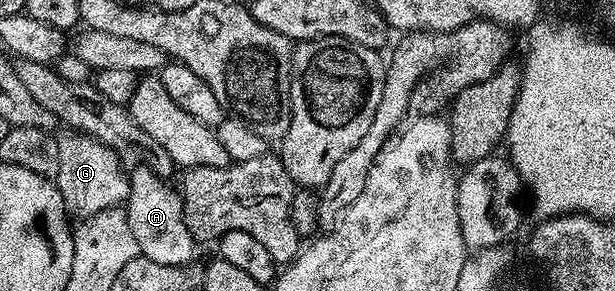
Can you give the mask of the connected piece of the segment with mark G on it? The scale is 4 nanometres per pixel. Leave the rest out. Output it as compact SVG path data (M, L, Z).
M66 129L63 132L63 135L57 136L60 149L60 173L56 182L67 212L71 216L78 215L79 220L84 220L101 211L107 211L109 207L122 207L126 202L126 198L122 195L122 179L128 174L127 168L122 167L123 160L112 148L96 141L90 135L84 135L73 129Z

